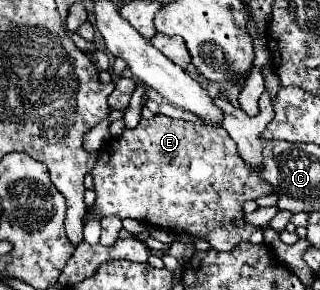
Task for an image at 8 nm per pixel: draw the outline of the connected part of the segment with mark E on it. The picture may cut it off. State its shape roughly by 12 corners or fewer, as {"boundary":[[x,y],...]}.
{"boundary":[[161,114],[111,138],[83,222],[263,242],[273,194],[221,126]]}

